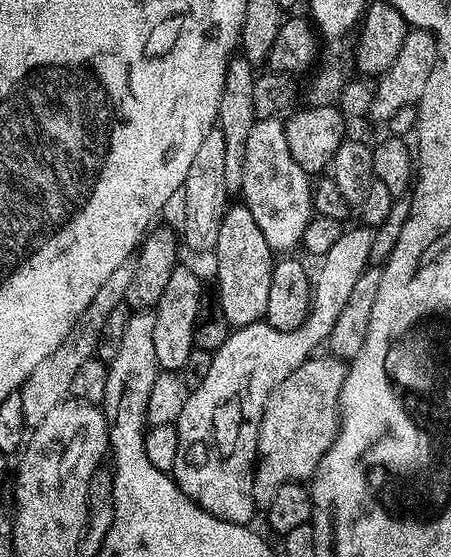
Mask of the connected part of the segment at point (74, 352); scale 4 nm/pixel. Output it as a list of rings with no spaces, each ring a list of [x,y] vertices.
[[[129,259],[126,263],[122,263],[122,267],[118,267],[118,271],[112,272],[110,279],[106,279],[106,283],[98,287],[98,295],[90,299],[90,307],[86,307],[86,311],[78,315],[74,327],[68,332],[66,339],[62,339],[58,351],[42,359],[42,363],[34,367],[30,379],[26,379],[20,386],[18,392],[22,399],[22,419],[25,426],[35,427],[42,423],[42,419],[46,419],[46,415],[50,415],[50,411],[54,411],[58,403],[69,400],[74,375],[82,367],[82,363],[96,357],[98,335],[102,335],[102,326],[106,323],[106,318],[110,316],[110,311],[114,311],[114,307],[125,304],[126,287],[130,287],[130,279],[134,279],[135,266],[135,260]]]

